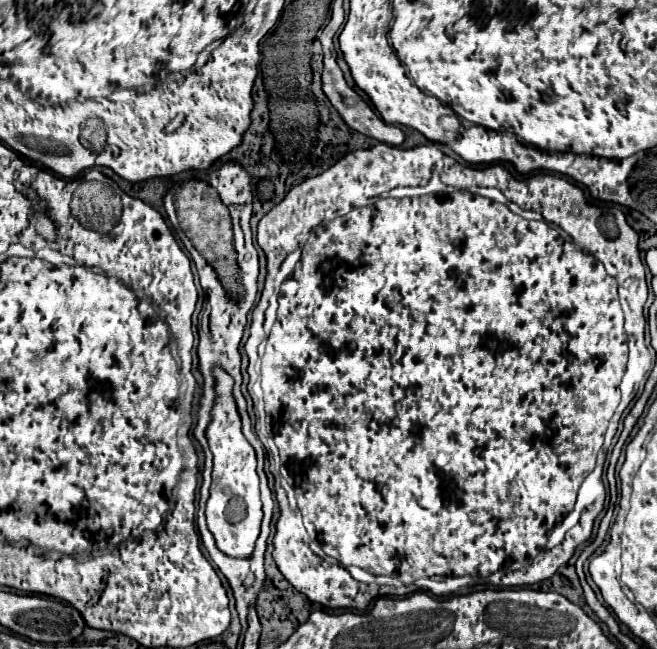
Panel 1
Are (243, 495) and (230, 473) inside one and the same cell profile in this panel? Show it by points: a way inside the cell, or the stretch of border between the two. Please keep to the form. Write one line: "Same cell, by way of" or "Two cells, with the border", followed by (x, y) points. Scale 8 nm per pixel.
Same cell, by way of (234, 487)

